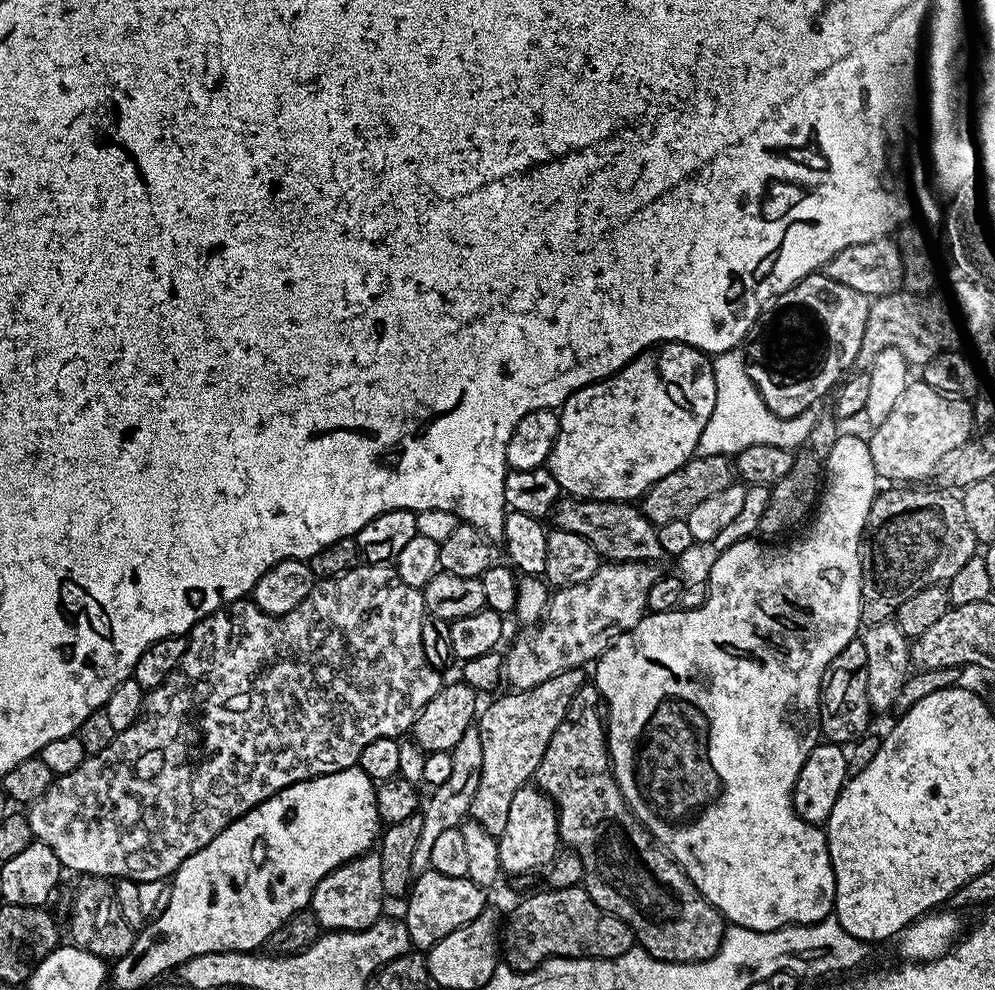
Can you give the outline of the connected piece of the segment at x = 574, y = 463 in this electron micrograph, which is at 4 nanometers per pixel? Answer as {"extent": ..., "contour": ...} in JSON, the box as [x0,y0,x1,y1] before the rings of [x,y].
{"extent":[547,343,715,501],"contour":[[[667,343],[659,351],[645,350],[616,375],[579,388],[564,401],[558,412],[560,429],[547,467],[569,496],[581,500],[635,501],[654,482],[693,459],[698,438],[706,422],[710,422],[715,397],[712,360],[705,353],[689,344]]]}

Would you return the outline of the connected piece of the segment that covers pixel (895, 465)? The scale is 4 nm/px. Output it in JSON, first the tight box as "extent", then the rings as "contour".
{"extent":[867,382,974,482],"contour":[[[923,382],[909,383],[902,390],[898,402],[894,402],[894,410],[890,410],[888,417],[871,429],[872,436],[867,437],[870,462],[874,462],[874,470],[881,481],[912,482],[908,480],[920,480],[923,476],[930,475],[931,472],[933,475],[944,457],[966,443],[973,435],[972,428],[974,429],[972,405],[967,399],[944,396]]]}

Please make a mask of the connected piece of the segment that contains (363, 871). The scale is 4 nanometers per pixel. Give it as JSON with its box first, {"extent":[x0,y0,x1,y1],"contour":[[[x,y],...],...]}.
{"extent":[310,854,386,932],"contour":[[[365,854],[356,856],[353,860],[348,860],[342,866],[338,866],[318,886],[312,891],[312,902],[310,910],[318,918],[321,929],[334,932],[360,932],[363,928],[370,927],[373,922],[381,919],[386,897],[382,886],[382,862],[379,855]]]}

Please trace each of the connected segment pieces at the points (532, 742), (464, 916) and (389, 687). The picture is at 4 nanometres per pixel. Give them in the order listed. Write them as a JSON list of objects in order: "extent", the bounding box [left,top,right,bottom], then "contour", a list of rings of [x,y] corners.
[{"extent":[468,668,586,838],"contour":[[[571,668],[538,682],[533,688],[508,690],[505,696],[497,695],[497,700],[485,712],[483,709],[479,713],[482,770],[468,816],[492,836],[499,838],[506,830],[510,801],[535,777],[542,754],[546,754],[546,746],[550,746],[550,738],[554,738],[554,730],[558,730],[558,722],[566,718],[574,694],[578,694],[586,682],[582,673],[580,668]]]},{"extent":[402,867,486,950],"contour":[[[429,867],[428,871],[421,872],[413,879],[412,887],[406,897],[408,905],[402,915],[403,927],[407,928],[412,939],[412,948],[427,950],[434,947],[446,934],[454,934],[466,922],[474,922],[478,914],[486,907],[485,889],[479,888],[467,876],[450,878],[450,874],[438,874],[438,870]]]},{"extent":[26,564,442,882],"contour":[[[364,564],[363,566],[354,567],[348,572],[344,572],[341,576],[334,576],[331,580],[320,580],[312,587],[308,597],[294,610],[287,612],[283,618],[263,612],[259,606],[251,602],[237,602],[229,604],[227,607],[217,608],[212,615],[205,616],[203,620],[198,621],[192,627],[192,631],[187,637],[188,649],[186,650],[186,654],[182,654],[182,662],[179,668],[169,674],[168,681],[161,688],[151,689],[147,693],[140,717],[136,719],[134,726],[130,726],[125,732],[117,734],[110,742],[110,746],[106,746],[106,750],[102,750],[93,756],[85,755],[82,766],[78,766],[78,770],[74,770],[65,776],[55,777],[50,790],[46,790],[46,794],[42,794],[42,798],[38,798],[30,805],[26,815],[30,822],[30,830],[33,837],[39,843],[50,846],[50,850],[54,850],[54,854],[58,854],[58,862],[61,869],[67,871],[69,868],[72,872],[88,872],[84,874],[92,878],[123,878],[137,882],[160,880],[163,876],[165,878],[171,877],[182,866],[182,862],[186,858],[190,858],[190,854],[194,854],[206,847],[226,825],[234,823],[237,818],[244,816],[251,808],[257,808],[261,802],[270,799],[271,796],[282,791],[283,788],[288,788],[291,784],[297,784],[303,780],[313,780],[316,776],[334,774],[335,772],[341,772],[342,770],[353,767],[359,761],[362,750],[366,750],[366,746],[370,746],[370,742],[374,742],[378,738],[386,738],[387,736],[400,738],[411,729],[416,716],[424,709],[426,702],[430,702],[430,698],[434,698],[434,694],[438,694],[438,690],[442,687],[442,679],[440,680],[441,673],[430,666],[430,662],[422,650],[422,622],[425,617],[422,615],[421,609],[417,606],[423,605],[423,603],[423,591],[414,586],[406,586],[406,582],[402,582],[402,578],[398,578],[395,567],[388,564]]]}]

